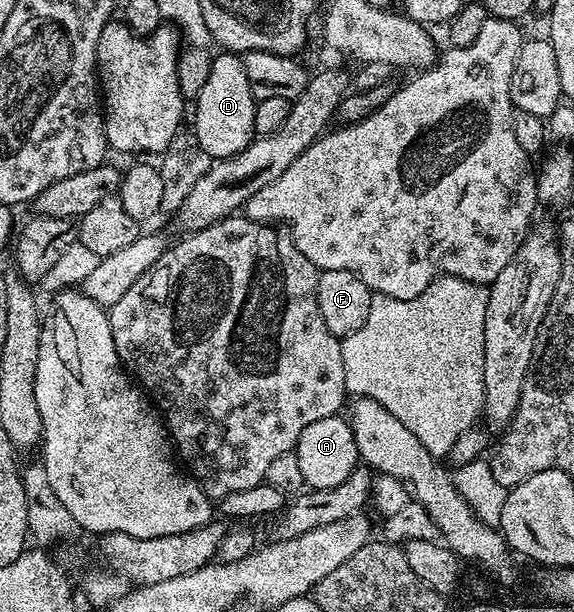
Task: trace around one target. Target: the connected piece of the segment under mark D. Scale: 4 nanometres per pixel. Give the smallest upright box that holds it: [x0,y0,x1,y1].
[193,52,255,160]

